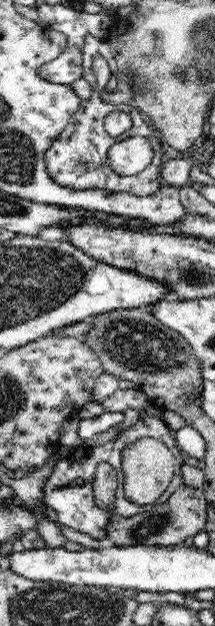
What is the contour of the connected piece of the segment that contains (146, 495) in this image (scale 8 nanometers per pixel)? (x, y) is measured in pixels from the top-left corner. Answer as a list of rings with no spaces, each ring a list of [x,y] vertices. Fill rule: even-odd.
[[[143,436],[126,445],[121,451],[125,497],[138,505],[153,506],[169,486],[174,475],[173,468],[175,468],[174,454],[162,440]]]

